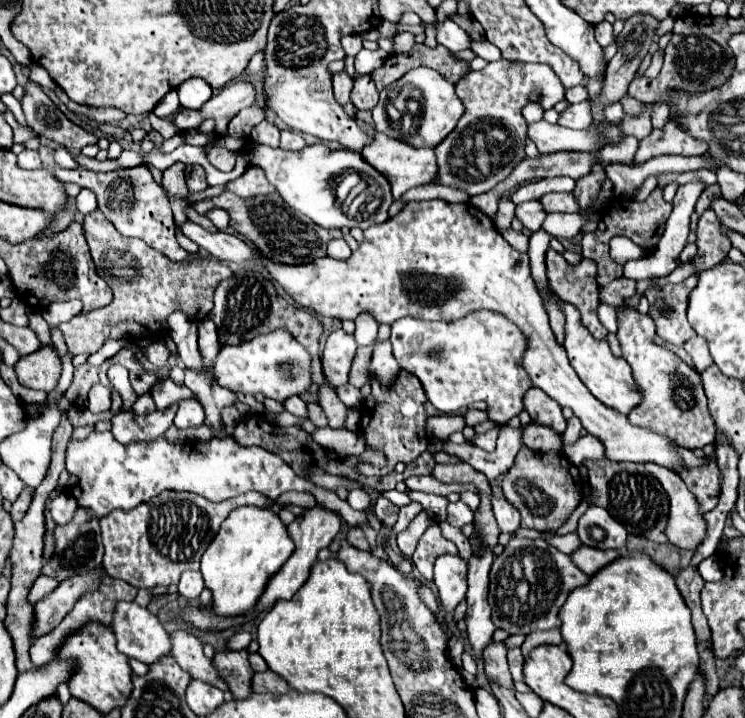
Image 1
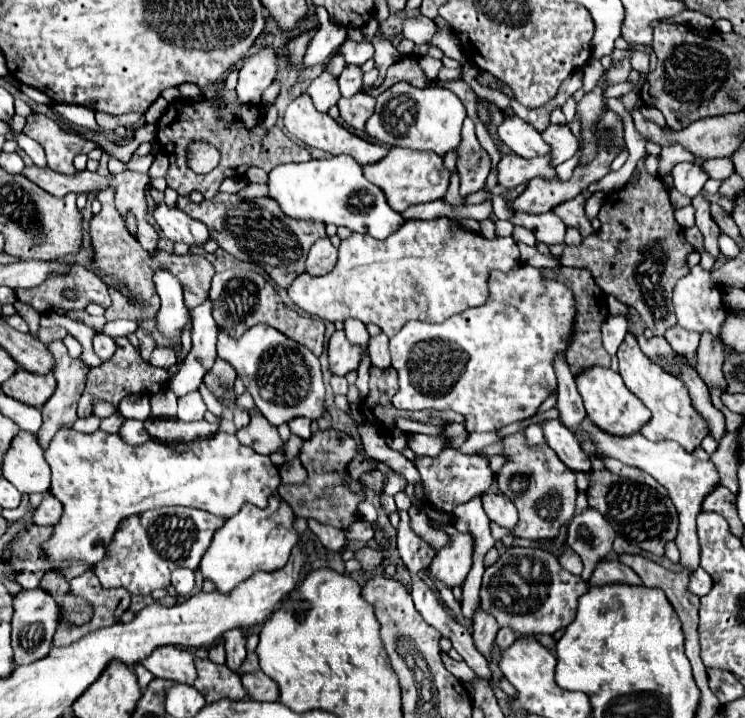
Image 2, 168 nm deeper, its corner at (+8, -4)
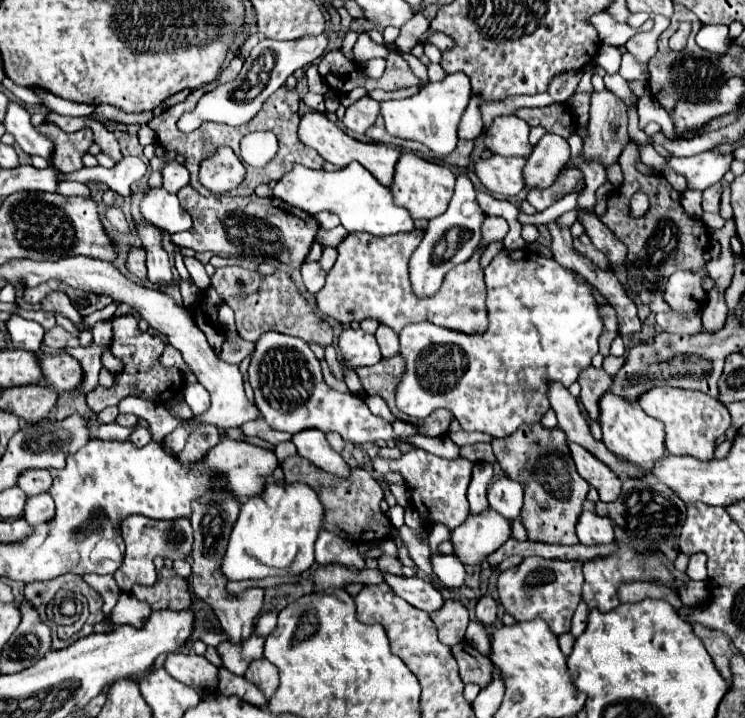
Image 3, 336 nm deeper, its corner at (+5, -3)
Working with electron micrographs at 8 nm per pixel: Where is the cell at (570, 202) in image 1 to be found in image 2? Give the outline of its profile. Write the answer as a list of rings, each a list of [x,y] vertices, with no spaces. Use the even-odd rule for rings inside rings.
[[[577,194],[573,200],[567,200],[565,204],[559,204],[557,208],[553,208],[551,212],[557,214],[567,226],[573,226],[573,228],[579,228],[579,232],[583,236],[589,236],[593,232],[591,228],[591,222],[585,218],[585,212],[583,212],[583,206],[585,206],[585,194]]]

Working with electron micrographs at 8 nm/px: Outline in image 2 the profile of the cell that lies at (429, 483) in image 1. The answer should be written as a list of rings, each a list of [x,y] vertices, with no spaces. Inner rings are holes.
[[[485,492],[481,496],[483,508],[491,522],[511,530],[517,524],[517,510],[509,498],[505,498],[501,492]]]

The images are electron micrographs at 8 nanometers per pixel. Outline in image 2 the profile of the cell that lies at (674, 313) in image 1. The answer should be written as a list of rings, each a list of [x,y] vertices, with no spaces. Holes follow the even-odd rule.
[[[645,160],[637,162],[637,170],[641,174],[637,186],[625,186],[605,198],[599,210],[601,228],[585,236],[579,246],[565,246],[561,264],[591,270],[605,294],[615,296],[625,306],[633,306],[647,328],[655,336],[663,336],[677,324],[669,296],[673,284],[689,274],[685,256],[693,252],[693,248],[681,236],[681,226],[673,216],[675,208],[659,176],[645,172]]]

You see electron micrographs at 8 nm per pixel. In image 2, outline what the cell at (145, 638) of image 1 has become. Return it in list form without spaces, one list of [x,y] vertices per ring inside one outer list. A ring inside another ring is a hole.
[[[177,646],[157,648],[157,652],[151,652],[151,656],[141,660],[141,666],[145,666],[155,678],[167,678],[183,684],[193,684],[195,680],[193,654]]]

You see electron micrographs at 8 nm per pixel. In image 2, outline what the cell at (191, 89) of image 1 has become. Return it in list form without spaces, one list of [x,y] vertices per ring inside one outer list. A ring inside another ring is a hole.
[[[183,84],[177,88],[179,90],[179,98],[181,100],[189,100],[189,102],[199,102],[203,100],[203,92],[195,86],[195,84]]]

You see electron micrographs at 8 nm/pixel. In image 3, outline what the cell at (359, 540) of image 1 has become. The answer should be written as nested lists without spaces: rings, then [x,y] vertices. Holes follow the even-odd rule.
[[[382,555],[378,559],[378,569],[380,571],[390,571],[394,575],[404,575],[402,573],[402,565],[400,565],[400,561],[394,555]]]

